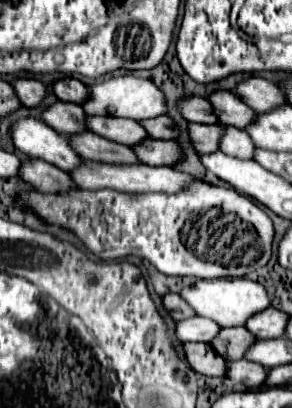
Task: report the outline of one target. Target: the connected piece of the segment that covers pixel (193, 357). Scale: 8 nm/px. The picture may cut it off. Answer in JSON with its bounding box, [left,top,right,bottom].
[186,343,228,377]

